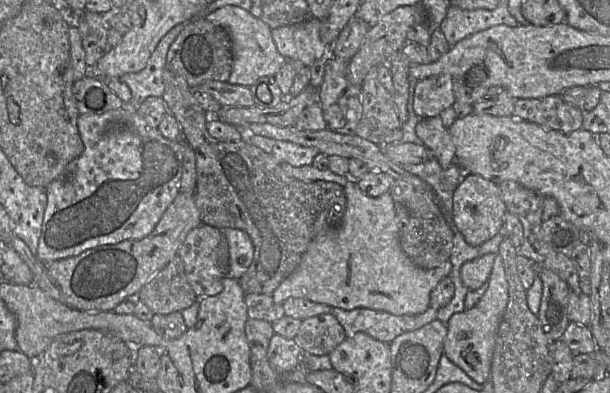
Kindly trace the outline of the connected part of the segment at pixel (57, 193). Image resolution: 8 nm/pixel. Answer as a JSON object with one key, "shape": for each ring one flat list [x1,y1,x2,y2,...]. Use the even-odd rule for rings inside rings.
{"shape":[[116,109,102,114,81,114,77,120,77,127,84,144,84,150,80,156,71,161,65,175,52,181,45,187,47,206,44,212,42,233,35,255,44,263,51,263,60,259,77,256,86,250,109,244,116,244,124,240,142,239,148,236,165,210,180,193,181,177,183,172,183,147,180,141,172,141,165,138,158,127,150,125,135,109]]}

